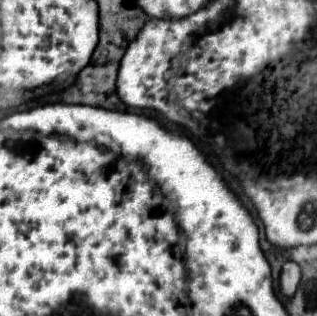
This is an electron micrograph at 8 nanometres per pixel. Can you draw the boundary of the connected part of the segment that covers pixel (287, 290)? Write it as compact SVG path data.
M288 261L284 263L282 267L282 273L280 273L280 291L284 297L292 297L294 291L296 291L296 285L300 281L300 269L296 263Z

